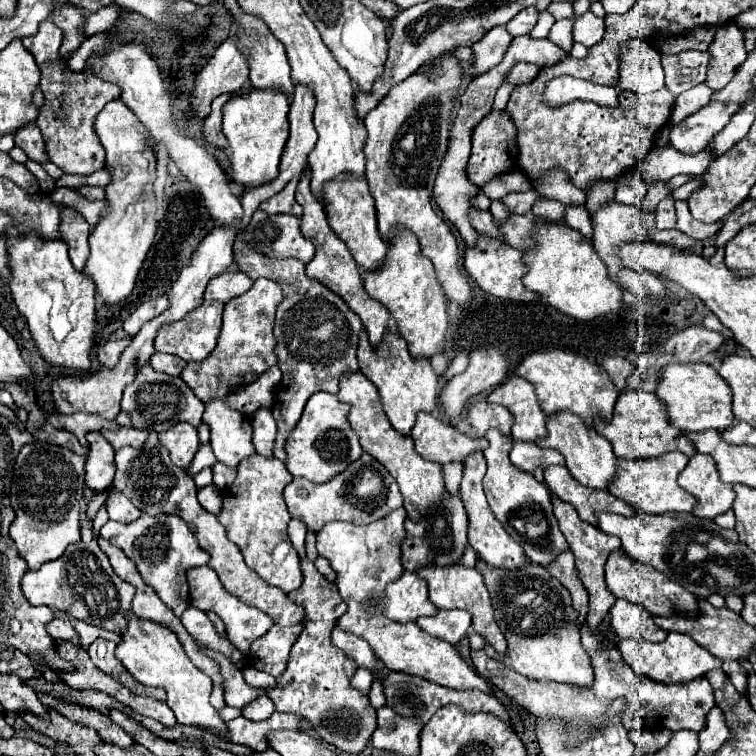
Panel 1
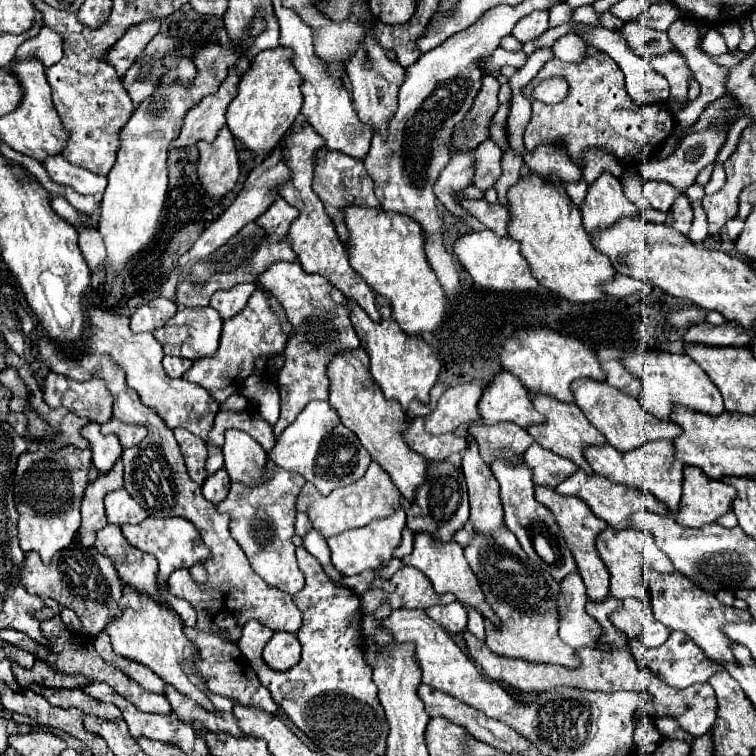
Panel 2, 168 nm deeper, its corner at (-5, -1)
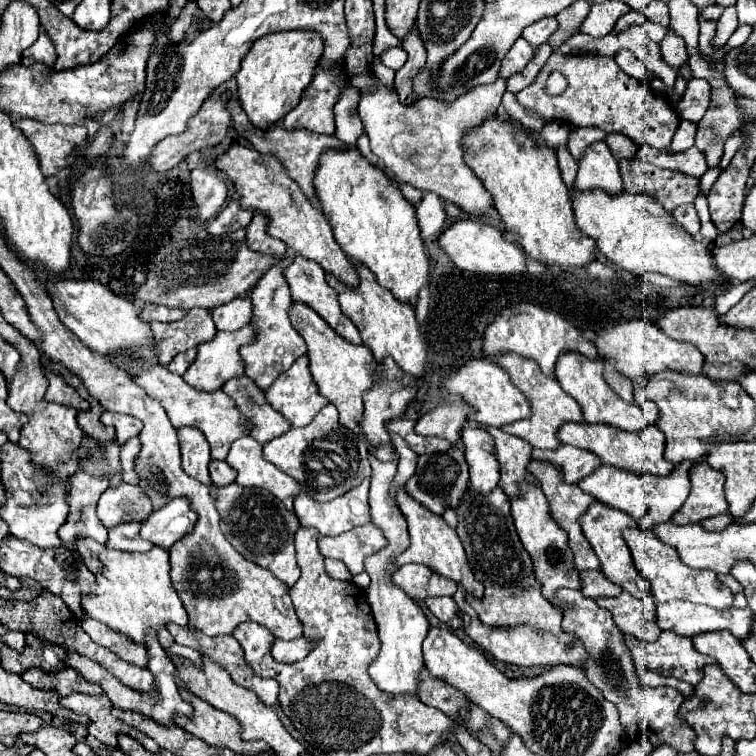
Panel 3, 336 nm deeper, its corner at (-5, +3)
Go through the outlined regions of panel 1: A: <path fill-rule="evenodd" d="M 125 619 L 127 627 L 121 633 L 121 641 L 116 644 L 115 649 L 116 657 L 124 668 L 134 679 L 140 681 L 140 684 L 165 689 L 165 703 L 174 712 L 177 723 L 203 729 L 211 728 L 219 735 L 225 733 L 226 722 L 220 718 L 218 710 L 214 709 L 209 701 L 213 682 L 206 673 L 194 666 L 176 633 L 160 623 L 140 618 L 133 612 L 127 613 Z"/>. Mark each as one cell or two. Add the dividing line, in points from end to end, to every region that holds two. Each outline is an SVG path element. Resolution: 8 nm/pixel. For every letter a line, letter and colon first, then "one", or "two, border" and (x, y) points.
A: one

